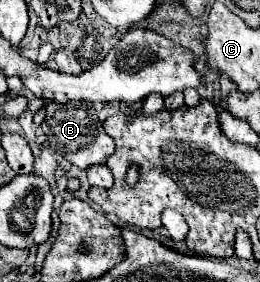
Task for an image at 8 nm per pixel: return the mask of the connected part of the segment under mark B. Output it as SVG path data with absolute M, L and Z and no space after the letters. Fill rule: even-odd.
M73 101L73 103L65 103L65 105L49 103L47 115L41 123L41 129L47 135L49 145L81 169L87 169L89 165L105 163L107 157L113 155L113 151L115 151L113 139L105 133L105 127L97 117L89 117L89 109L93 109L93 107L89 107L81 101Z

